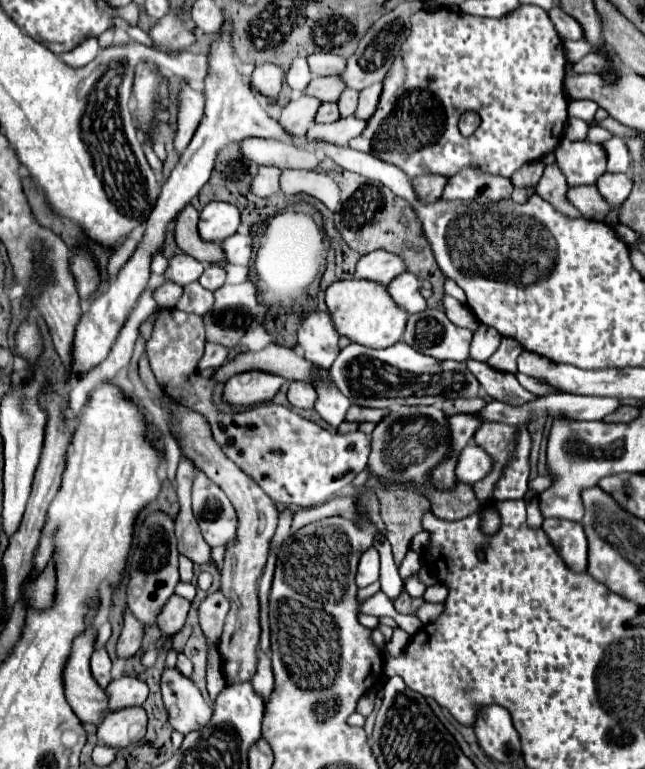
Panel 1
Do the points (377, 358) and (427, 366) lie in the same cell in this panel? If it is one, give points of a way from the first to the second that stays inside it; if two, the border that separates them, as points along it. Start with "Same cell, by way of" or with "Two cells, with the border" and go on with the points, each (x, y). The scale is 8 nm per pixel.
Same cell, by way of (400, 361)

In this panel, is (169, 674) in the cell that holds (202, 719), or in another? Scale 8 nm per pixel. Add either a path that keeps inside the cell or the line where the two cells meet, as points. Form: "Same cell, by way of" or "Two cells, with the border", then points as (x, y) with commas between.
Same cell, by way of (171, 674)

